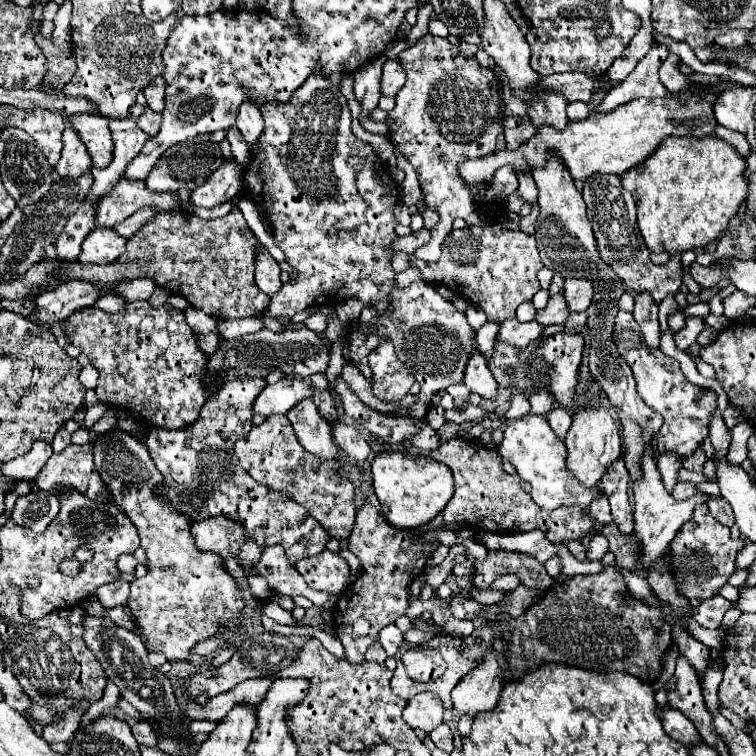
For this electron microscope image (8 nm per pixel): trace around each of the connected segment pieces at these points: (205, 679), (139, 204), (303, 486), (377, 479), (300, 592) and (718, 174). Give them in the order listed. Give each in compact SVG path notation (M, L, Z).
M264 632L264 634L258 634L258 636L246 636L246 638L242 638L240 646L236 648L232 658L222 668L218 668L218 670L208 670L206 668L204 672L194 674L192 680L184 682L184 686L186 686L190 696L198 696L200 692L206 692L208 696L216 696L216 694L232 690L236 684L240 684L248 678L270 676L276 670L282 670L284 666L290 666L296 658L298 658L298 648L292 644L292 640L288 636L274 634L274 632Z
M122 178L116 190L108 198L100 200L96 222L100 228L112 228L116 222L132 216L140 208L156 208L160 212L170 212L180 208L180 198L176 192L152 192L142 180Z
M268 416L260 426L254 426L246 436L234 444L234 454L240 460L240 466L260 484L274 490L286 492L298 504L310 512L310 516L320 522L320 526L334 538L346 540L354 526L356 506L354 506L354 486L340 478L336 468L338 462L322 462L316 456L308 454L296 440L292 424L286 416Z
M380 452L372 460L372 482L382 506L382 514L398 530L416 530L428 524L444 510L454 494L452 472L448 466L432 462L428 456L408 458L402 452Z
M268 546L262 552L262 558L252 564L250 572L246 574L258 574L264 576L268 586L282 596L304 596L314 606L322 607L324 602L336 604L336 596L324 594L324 592L308 588L304 578L298 574L298 570L288 562L282 546Z
M712 136L712 138L666 138L664 146L660 146L660 150L656 150L656 154L652 154L652 158L644 162L644 166L628 170L628 174L622 176L622 188L628 190L636 200L638 228L650 252L680 254L686 250L704 248L720 234L724 234L730 218L736 216L748 194L744 166L746 166L744 158L726 140Z

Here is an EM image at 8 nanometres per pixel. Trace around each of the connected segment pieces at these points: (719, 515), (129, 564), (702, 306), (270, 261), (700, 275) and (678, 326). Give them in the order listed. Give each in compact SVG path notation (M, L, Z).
M722 497L713 498L708 500L708 510L710 514L724 526L732 526L735 523L735 517L730 504Z
M128 554L128 556L120 556L116 566L118 566L118 570L120 570L120 572L124 572L124 574L132 574L132 572L134 572L134 568L138 566L138 562L136 562L136 558L134 558L132 554Z
M698 302L698 304L692 304L692 306L686 306L684 314L686 314L686 316L700 316L700 318L704 318L704 316L708 316L708 314L710 314L710 308L708 308L708 302Z
M262 246L260 250L256 250L256 284L258 288L268 294L268 296L274 296L282 282L280 282L280 268L276 264L276 260L268 254L268 250Z
M698 262L690 264L690 274L700 284L702 290L714 288L718 284L718 280L724 276L724 274L720 274L720 270L712 270L710 266L700 266Z
M676 310L676 312L672 312L670 316L668 316L668 326L670 326L670 330L672 330L672 334L676 334L676 332L680 332L682 328L684 328L684 314L682 314L682 310Z

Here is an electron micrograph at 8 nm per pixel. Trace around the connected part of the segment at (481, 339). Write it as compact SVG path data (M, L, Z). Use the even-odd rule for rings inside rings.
M488 320L488 322L478 330L478 334L476 334L476 338L478 338L478 346L480 346L480 352L482 352L486 358L490 358L490 354L492 354L492 348L494 348L494 342L496 342L496 334L498 334L498 330L500 330L500 324Z

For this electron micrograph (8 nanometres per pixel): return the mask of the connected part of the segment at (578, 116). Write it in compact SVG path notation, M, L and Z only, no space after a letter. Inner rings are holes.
M572 102L572 104L568 104L568 118L570 118L570 122L584 120L588 114L590 114L590 108L584 106L582 102L578 102L578 104Z

